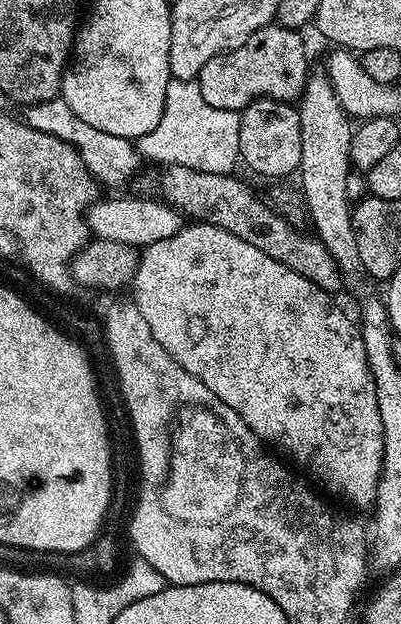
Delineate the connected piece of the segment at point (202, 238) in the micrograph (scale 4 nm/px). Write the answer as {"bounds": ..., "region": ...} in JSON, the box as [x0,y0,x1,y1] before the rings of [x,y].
{"bounds":[133,221,383,504],"region":[[[198,221],[185,225],[173,237],[150,243],[149,246],[142,248],[139,268],[133,282],[134,289],[133,301],[141,317],[145,317],[153,337],[157,337],[161,346],[186,371],[193,373],[193,377],[197,377],[205,385],[209,385],[209,389],[213,389],[213,393],[217,393],[217,397],[221,397],[221,401],[225,401],[225,405],[229,405],[229,409],[233,409],[233,413],[237,413],[239,419],[245,421],[249,429],[253,429],[257,438],[270,445],[276,452],[284,451],[279,453],[286,456],[296,468],[308,467],[321,482],[327,483],[332,479],[353,502],[374,504],[375,490],[383,473],[383,426],[381,413],[377,409],[377,389],[369,373],[369,361],[356,320],[352,316],[351,320],[331,300],[334,298],[328,292],[322,291],[316,283],[309,281],[301,273],[273,261],[269,253],[261,253],[261,249],[249,245],[249,241],[241,241],[241,237],[233,237],[233,233],[225,233],[225,229],[214,227],[212,223]]]}

